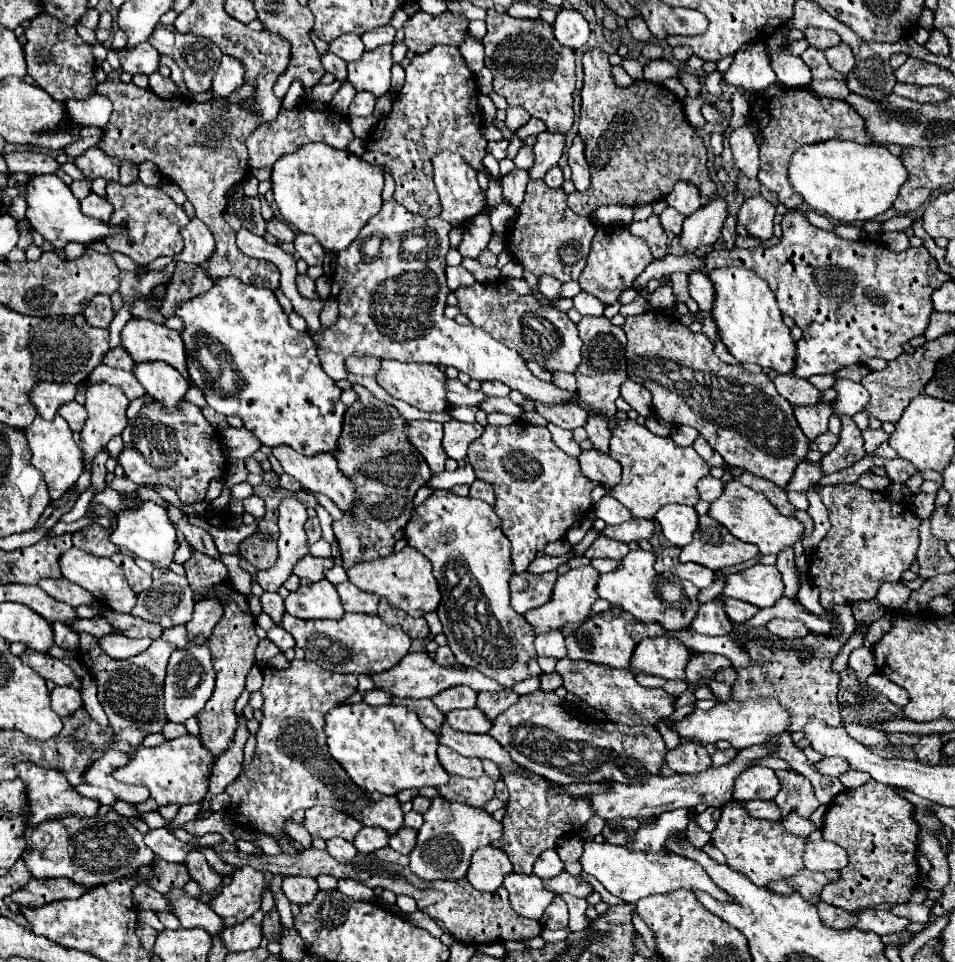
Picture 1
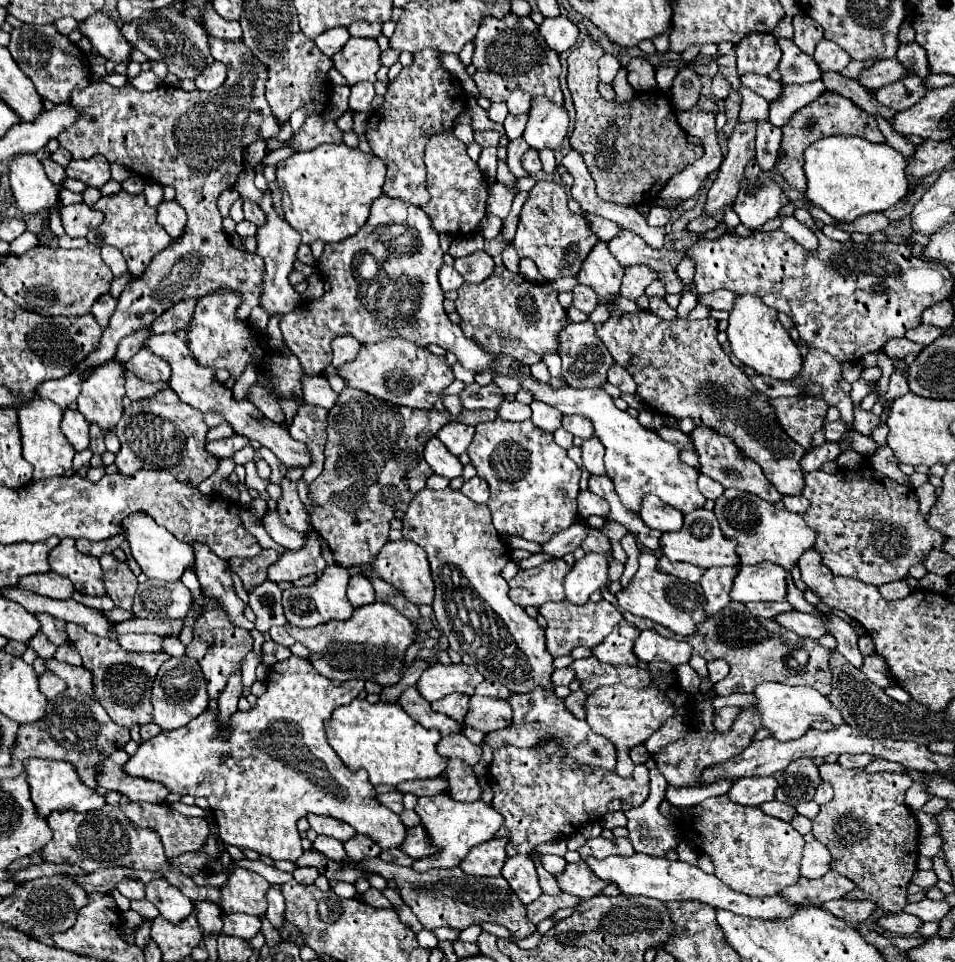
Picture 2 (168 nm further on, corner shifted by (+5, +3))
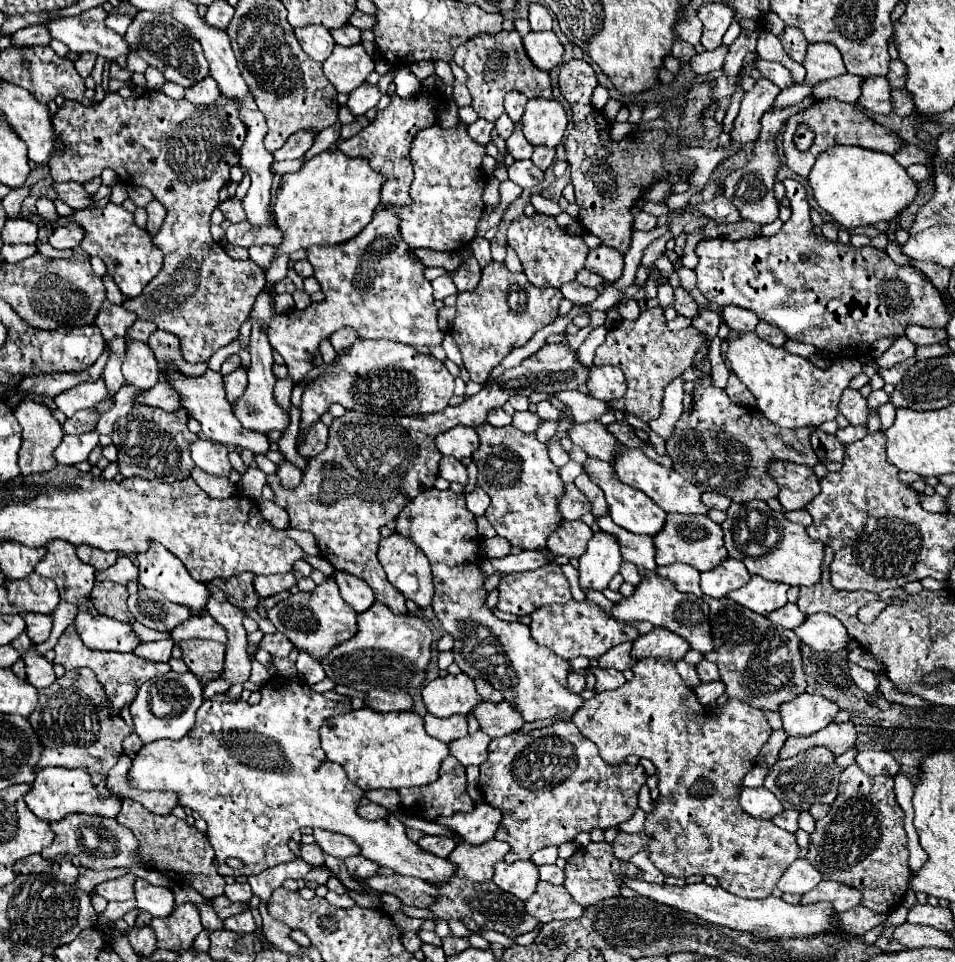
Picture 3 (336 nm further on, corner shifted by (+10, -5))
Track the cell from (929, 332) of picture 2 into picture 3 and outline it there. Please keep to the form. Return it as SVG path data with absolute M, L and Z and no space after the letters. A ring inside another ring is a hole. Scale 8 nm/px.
M900 336L882 356L876 358L876 364L880 370L886 370L886 368L892 368L894 364L900 364L906 358L914 356L914 352L916 352L914 344L910 344L910 340L906 340L904 336Z

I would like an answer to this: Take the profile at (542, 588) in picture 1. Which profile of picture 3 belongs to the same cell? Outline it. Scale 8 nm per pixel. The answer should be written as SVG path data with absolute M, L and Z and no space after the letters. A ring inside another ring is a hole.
M544 564L542 568L536 568L536 570L530 570L530 572L516 572L516 574L502 576L500 584L498 584L498 604L496 604L496 608L502 610L502 612L524 616L524 614L532 614L540 606L566 604L568 600L572 600L568 578L560 570L560 566Z

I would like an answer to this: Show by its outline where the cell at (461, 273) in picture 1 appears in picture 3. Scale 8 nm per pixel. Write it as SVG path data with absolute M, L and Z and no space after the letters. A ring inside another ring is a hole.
M440 276L440 278L432 280L432 288L434 288L434 298L436 298L436 300L444 300L446 296L458 292L450 276Z

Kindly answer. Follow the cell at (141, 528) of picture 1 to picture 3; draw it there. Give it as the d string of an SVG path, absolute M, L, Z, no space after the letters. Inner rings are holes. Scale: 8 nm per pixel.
M152 544L146 554L138 554L138 562L140 562L138 564L138 568L140 568L138 582L144 588L154 588L154 590L162 592L170 602L186 606L194 616L200 616L206 610L206 600L210 598L210 590L206 588L206 584L196 582L186 572L186 566L176 556L170 556L170 552L166 552L166 548L162 548L160 544Z

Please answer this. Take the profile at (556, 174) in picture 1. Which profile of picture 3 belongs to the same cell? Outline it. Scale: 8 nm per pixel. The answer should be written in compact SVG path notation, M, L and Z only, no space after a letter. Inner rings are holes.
M534 146L534 154L532 154L532 162L540 168L540 170L548 170L554 164L554 156L556 150L548 148L548 146Z

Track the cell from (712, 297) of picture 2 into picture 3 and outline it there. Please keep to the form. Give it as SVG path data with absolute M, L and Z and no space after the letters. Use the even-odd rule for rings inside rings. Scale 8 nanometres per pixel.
M724 308L724 318L728 326L738 332L752 332L760 322L760 318L754 312L742 308Z

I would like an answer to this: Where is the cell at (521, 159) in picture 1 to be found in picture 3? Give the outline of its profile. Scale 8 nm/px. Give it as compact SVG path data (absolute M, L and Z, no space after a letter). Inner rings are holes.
M516 160L508 166L508 178L520 188L534 188L544 180L544 172L532 160Z

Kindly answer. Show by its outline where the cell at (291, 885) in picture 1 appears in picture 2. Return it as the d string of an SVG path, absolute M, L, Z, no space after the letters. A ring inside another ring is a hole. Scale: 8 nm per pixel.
M297 868L297 870L293 872L293 878L295 878L299 884L303 884L303 886L313 884L317 876L319 876L317 868Z

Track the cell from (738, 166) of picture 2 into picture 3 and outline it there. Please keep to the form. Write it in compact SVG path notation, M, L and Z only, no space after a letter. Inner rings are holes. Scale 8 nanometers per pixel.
M758 78L754 88L744 94L742 104L740 104L740 114L734 120L734 130L732 130L732 140L746 146L754 142L754 136L758 136L758 124L762 114L772 106L776 96L780 94L780 88L770 82L768 78Z

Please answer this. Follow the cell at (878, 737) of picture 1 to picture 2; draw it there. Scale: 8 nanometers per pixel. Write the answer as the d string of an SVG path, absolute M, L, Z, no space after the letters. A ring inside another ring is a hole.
M761 682L755 686L753 694L757 696L757 702L753 702L745 708L739 708L739 710L753 710L755 714L759 714L761 728L769 730L771 736L777 740L799 738L817 720L825 720L835 726L845 724L841 712L837 708L833 708L831 702L823 694L819 694L815 688L809 688L809 686L787 686L787 684L779 684L779 682Z

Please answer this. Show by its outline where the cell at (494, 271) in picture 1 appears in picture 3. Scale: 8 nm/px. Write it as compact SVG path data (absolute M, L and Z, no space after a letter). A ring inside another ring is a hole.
M470 258L464 264L460 264L458 270L452 272L452 280L454 280L458 292L466 292L466 290L472 290L478 286L480 274L482 274L480 264L476 262L476 258Z

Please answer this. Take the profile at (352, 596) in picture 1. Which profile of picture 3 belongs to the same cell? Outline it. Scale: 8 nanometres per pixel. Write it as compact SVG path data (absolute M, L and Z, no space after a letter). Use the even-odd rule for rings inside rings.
M336 570L336 584L338 590L342 594L342 598L356 610L356 612L364 612L374 604L374 592L368 588L368 584L360 578L356 578L354 574L348 572L340 572Z

